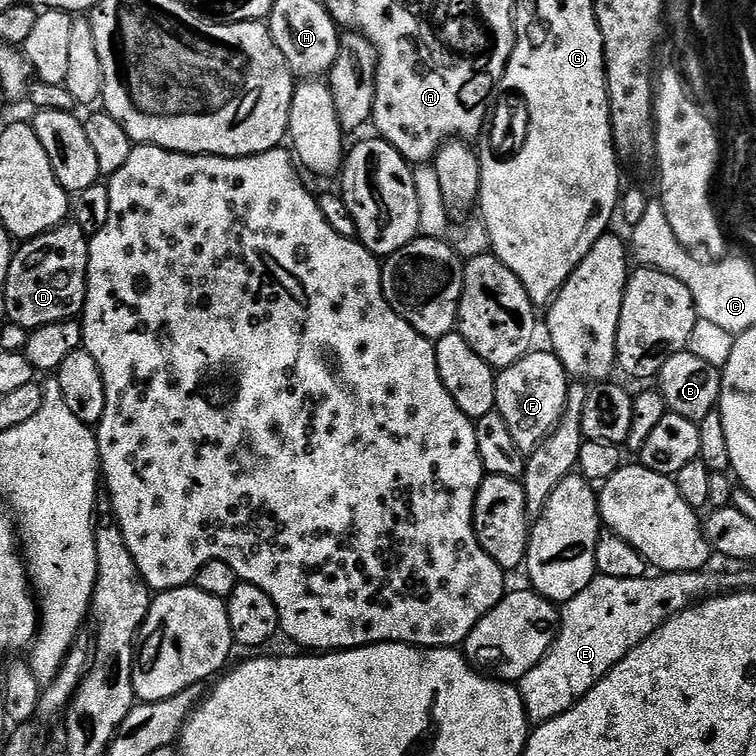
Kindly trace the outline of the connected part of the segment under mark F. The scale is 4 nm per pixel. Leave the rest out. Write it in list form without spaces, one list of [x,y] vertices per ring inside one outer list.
[[[551,350],[527,352],[522,359],[514,362],[514,366],[499,371],[496,377],[495,411],[500,413],[506,426],[510,426],[510,438],[514,438],[514,446],[518,446],[520,452],[531,454],[544,440],[547,440],[566,410],[569,387],[568,371],[562,366],[562,362],[557,358],[555,352]]]

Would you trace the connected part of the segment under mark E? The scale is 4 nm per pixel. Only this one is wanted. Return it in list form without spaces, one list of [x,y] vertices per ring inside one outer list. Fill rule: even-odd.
[[[708,571],[666,572],[638,578],[610,578],[597,574],[590,586],[586,586],[586,590],[578,594],[578,598],[570,598],[570,602],[566,602],[559,609],[556,641],[550,646],[542,662],[538,662],[538,666],[534,666],[534,670],[530,670],[530,674],[526,674],[518,682],[529,721],[533,725],[545,724],[547,720],[566,714],[566,710],[574,707],[615,664],[622,662],[622,658],[626,658],[626,654],[630,654],[634,646],[650,638],[650,634],[654,634],[654,630],[661,628],[667,620],[691,608],[694,602],[711,600],[749,587],[748,576],[744,572],[738,573],[737,576],[723,576],[720,572]]]

